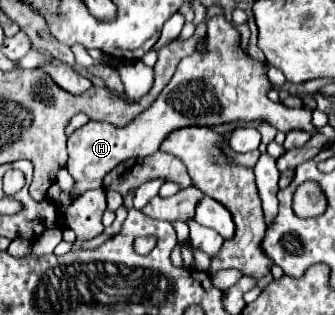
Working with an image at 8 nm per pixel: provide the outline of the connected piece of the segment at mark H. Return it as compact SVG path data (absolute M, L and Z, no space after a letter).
M213 17L207 27L209 53L193 53L189 57L183 57L169 85L159 93L151 107L135 117L135 121L129 121L123 127L115 127L105 121L89 121L69 137L67 171L73 177L75 185L69 193L61 191L59 199L55 199L61 215L67 211L67 205L71 205L75 197L79 197L79 193L103 187L105 175L119 163L127 159L143 159L155 153L161 141L179 127L215 127L229 121L267 121L283 133L291 129L303 129L309 133L317 131L311 125L311 111L291 109L267 97L267 93L271 91L267 65L257 63L247 53L243 53L243 49L239 49L239 31L233 23L227 23L225 17Z

